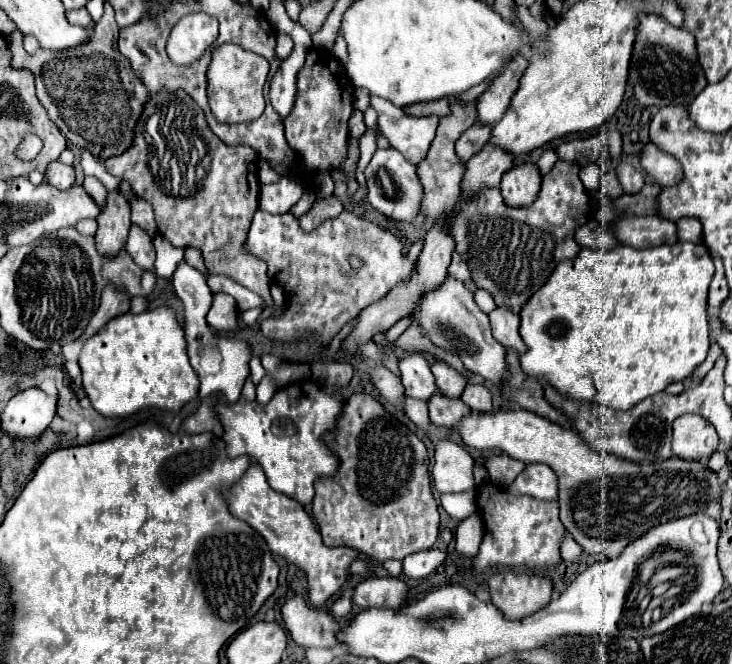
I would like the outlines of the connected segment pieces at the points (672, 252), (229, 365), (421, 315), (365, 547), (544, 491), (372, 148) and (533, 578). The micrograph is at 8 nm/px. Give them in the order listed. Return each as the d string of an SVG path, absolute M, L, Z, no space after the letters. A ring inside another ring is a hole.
M680 243L678 245L660 245L660 247L652 247L652 249L634 249L628 245L618 245L610 251L602 251L602 249L590 249L584 247L576 259L572 261L562 261L552 277L548 277L546 285L540 287L530 301L522 307L522 323L520 323L520 337L526 345L526 351L520 355L520 365L522 371L528 377L536 377L536 379L544 379L550 387L554 387L558 393L570 397L570 399L578 399L578 401L594 401L600 405L608 405L614 409L630 409L632 405L640 403L644 397L650 397L652 393L664 391L666 385L674 383L674 381L682 381L684 377L688 377L708 355L708 347L710 347L710 337L708 337L708 317L706 317L706 297L708 297L708 285L710 279L714 275L714 263L712 257L708 253L708 249L704 249L702 243Z
M184 259L178 263L174 277L172 277L176 295L182 299L184 303L184 315L186 315L186 325L184 325L184 333L186 333L186 341L188 341L188 357L190 357L190 365L194 367L194 371L200 377L200 393L202 397L210 395L210 393L222 393L226 397L228 403L236 403L244 385L244 379L248 377L250 369L248 369L248 361L252 357L248 343L240 341L240 339L230 339L229 336L220 333L214 335L212 329L206 323L206 313L212 305L212 291L206 285L204 275L190 267Z
M446 275L444 283L436 285L432 291L424 293L418 299L410 319L412 319L412 325L422 327L424 335L436 347L442 347L444 351L454 351L462 359L466 369L480 373L484 379L488 379L494 385L502 383L506 375L506 369L504 369L506 349L502 349L502 345L492 337L488 315L480 311L480 307L474 303L472 291L464 287L464 283L460 283L452 275Z
M352 395L338 419L338 431L334 435L336 443L330 447L340 457L340 471L336 477L322 477L316 481L316 495L312 501L312 513L320 527L324 545L328 547L354 547L372 561L404 559L410 553L426 551L436 543L440 529L438 503L432 495L430 475L428 475L428 451L424 443L406 425L398 423L394 417L382 411L382 405L366 395ZM336 483L340 485L340 503Z
M530 463L524 471L514 479L508 489L510 493L532 495L536 499L556 499L558 497L558 477L556 473L544 463Z
M376 126L376 128L371 131L367 130L358 140L361 154L356 170L356 180L360 187L366 187L364 171L377 150L376 136L378 133L379 129L378 126Z
M498 573L488 583L494 607L510 619L536 613L536 609L548 605L552 595L552 583L540 575Z

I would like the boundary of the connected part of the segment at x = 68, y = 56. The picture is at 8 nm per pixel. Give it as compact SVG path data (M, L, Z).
M108 5L108 19L100 19L98 23L94 25L88 45L66 51L38 49L34 55L30 55L20 43L20 31L8 35L6 41L12 51L12 67L24 67L34 73L36 95L64 137L74 147L86 149L94 157L108 159L124 153L132 145L134 125L142 113L144 101L148 99L148 89L124 55L120 55L116 61L118 25L112 5Z

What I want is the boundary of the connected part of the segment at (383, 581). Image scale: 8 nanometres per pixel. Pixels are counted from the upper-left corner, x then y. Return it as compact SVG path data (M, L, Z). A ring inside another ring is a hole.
M370 577L356 585L354 589L354 605L360 609L370 607L400 607L406 597L406 583L392 577Z

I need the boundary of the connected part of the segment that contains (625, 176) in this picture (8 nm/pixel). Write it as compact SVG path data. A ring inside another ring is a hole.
M620 163L616 167L616 177L622 183L626 193L638 193L644 187L644 177L630 163Z

